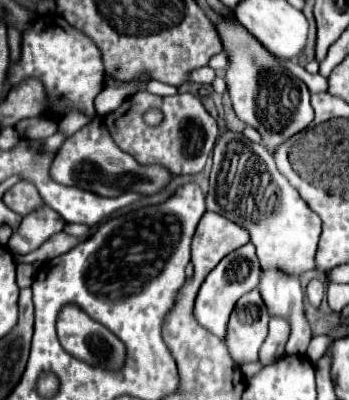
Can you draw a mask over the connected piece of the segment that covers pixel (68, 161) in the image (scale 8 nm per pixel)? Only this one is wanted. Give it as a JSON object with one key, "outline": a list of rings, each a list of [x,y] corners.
{"outline":[[[95,117],[91,123],[87,123],[81,131],[73,135],[73,141],[65,141],[61,149],[57,151],[49,175],[55,183],[81,187],[85,191],[97,193],[101,197],[117,197],[125,191],[141,193],[141,195],[153,195],[161,191],[169,183],[169,171],[163,171],[159,165],[139,165],[131,155],[123,153],[111,139],[109,131],[101,123],[103,117]]]}

